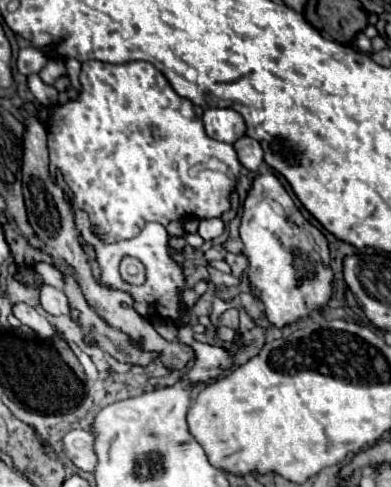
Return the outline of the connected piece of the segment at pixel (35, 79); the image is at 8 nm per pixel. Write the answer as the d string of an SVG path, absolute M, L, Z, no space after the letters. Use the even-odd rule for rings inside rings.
M38 74L29 75L27 85L34 97L44 106L54 106L57 102L58 92L54 86L43 83Z

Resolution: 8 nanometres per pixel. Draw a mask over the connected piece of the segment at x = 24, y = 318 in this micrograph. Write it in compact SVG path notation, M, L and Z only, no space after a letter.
M16 303L14 309L12 309L12 313L14 313L14 317L18 317L24 325L28 325L30 329L34 329L40 337L48 339L48 337L54 335L54 331L52 331L48 319L46 319L44 315L40 315L36 309L32 309L32 307L24 305L24 303Z

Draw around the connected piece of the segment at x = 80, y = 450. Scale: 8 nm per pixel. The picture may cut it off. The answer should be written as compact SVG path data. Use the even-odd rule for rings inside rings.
M80 429L68 431L68 433L62 437L64 455L66 455L80 471L92 471L94 465L96 465L96 455L94 455L92 443L94 443L92 435L90 435L88 431L80 431Z

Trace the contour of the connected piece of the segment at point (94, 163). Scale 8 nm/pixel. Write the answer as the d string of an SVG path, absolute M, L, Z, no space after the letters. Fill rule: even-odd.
M86 61L82 63L80 83L84 87L80 97L62 107L54 107L50 115L48 151L50 163L62 171L62 177L74 195L74 205L88 213L94 235L100 241L116 243L132 239L150 221L168 225L170 221L184 221L186 215L210 219L220 217L230 209L230 191L234 191L242 171L234 147L214 141L204 133L204 109L180 97L152 63L132 61L110 65ZM210 157L226 163L230 173L196 169L198 163L206 163Z

